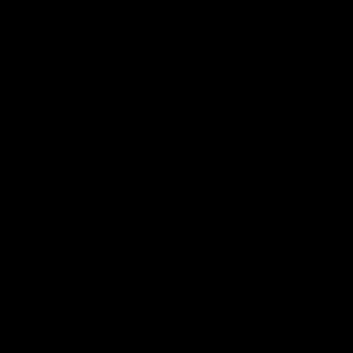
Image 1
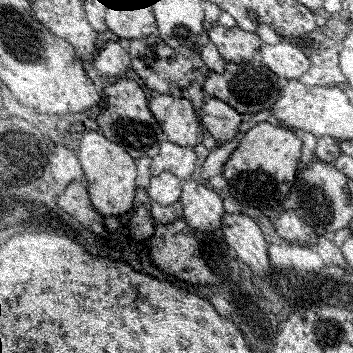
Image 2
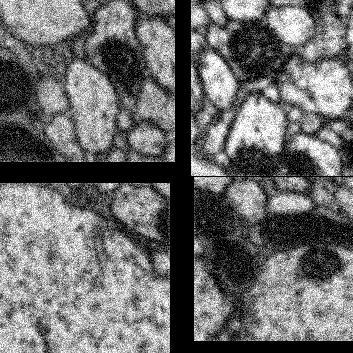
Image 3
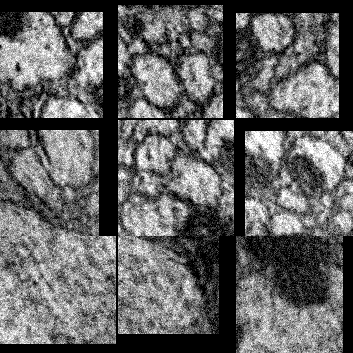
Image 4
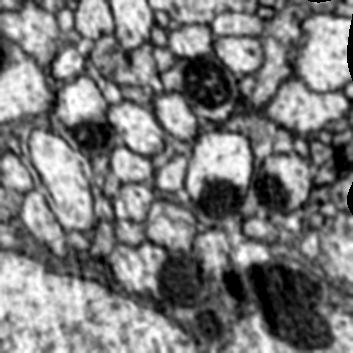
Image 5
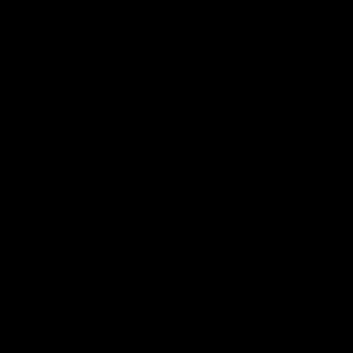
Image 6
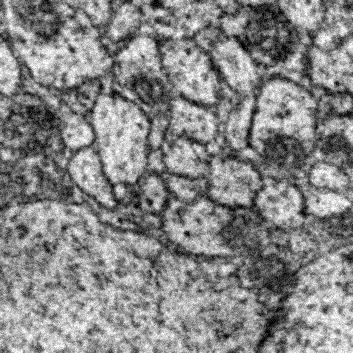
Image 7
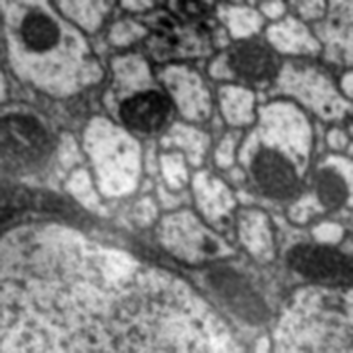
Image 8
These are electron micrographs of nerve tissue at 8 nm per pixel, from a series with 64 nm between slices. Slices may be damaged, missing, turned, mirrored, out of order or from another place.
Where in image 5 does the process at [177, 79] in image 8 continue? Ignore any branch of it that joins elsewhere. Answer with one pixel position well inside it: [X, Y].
[142, 134]

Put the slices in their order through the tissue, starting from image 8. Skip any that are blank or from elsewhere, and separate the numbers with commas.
8, 2, 3, 7, 4, 5

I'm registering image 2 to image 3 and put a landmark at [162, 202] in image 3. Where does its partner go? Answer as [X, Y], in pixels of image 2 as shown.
[197, 236]

